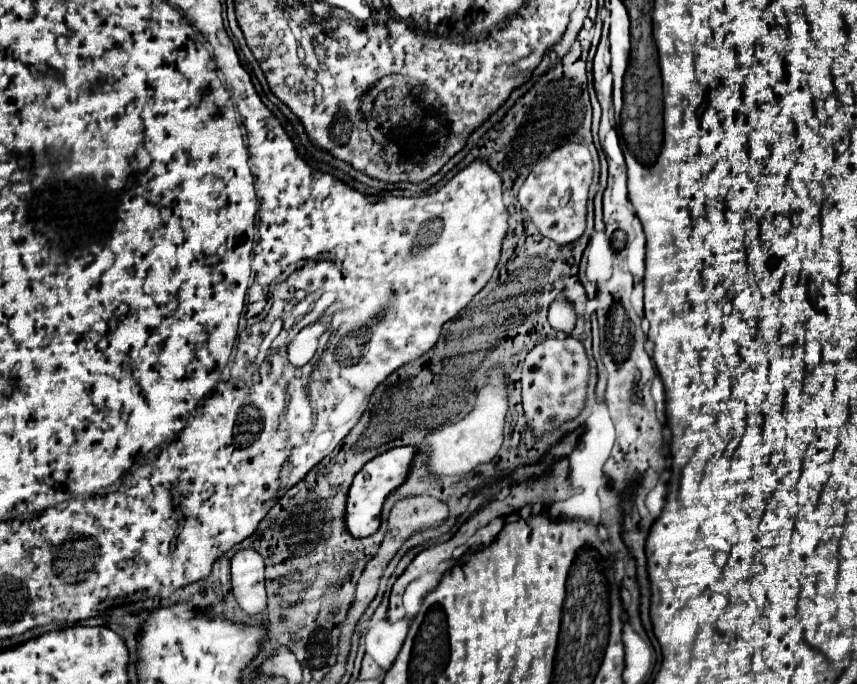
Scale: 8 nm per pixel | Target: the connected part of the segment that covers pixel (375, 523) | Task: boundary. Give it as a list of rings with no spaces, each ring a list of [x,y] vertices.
[[[402,446],[402,448],[392,448],[374,460],[370,460],[354,478],[350,492],[348,492],[348,508],[346,508],[346,526],[352,536],[364,538],[374,534],[380,528],[380,514],[382,514],[382,504],[384,500],[408,478],[408,472],[412,468],[412,460],[416,456],[418,448],[416,446]]]

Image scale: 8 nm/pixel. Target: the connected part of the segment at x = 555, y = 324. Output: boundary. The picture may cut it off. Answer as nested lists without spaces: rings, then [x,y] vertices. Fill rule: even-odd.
[[[556,296],[548,310],[548,322],[556,332],[570,334],[576,326],[576,312],[566,296]]]

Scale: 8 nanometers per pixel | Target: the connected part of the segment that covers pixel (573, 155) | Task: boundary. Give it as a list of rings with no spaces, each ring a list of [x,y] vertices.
[[[568,142],[556,148],[550,156],[540,160],[534,166],[526,182],[518,192],[518,200],[522,208],[528,210],[532,222],[540,230],[542,236],[554,240],[560,246],[572,244],[580,240],[586,230],[586,202],[588,202],[588,188],[594,177],[593,156],[590,150],[582,144]]]

